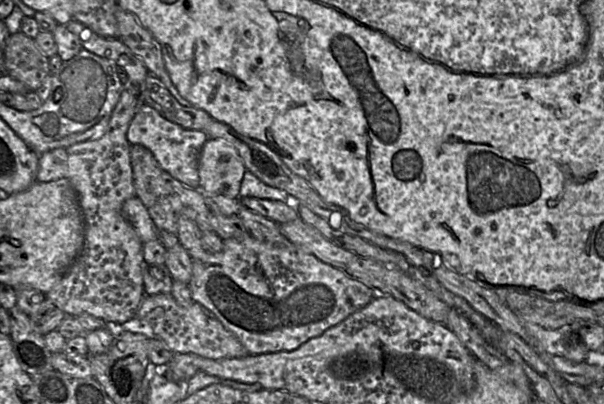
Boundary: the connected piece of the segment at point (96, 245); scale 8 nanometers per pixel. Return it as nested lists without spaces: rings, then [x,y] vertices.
[[[72,19],[66,28],[79,36],[83,48],[114,61],[123,67],[129,78],[102,136],[67,147],[66,178],[74,187],[85,220],[82,251],[61,280],[46,293],[64,313],[72,317],[90,314],[103,320],[107,327],[116,327],[136,317],[144,298],[143,243],[133,226],[122,216],[123,203],[136,196],[130,159],[128,127],[145,104],[145,81],[148,69],[120,39],[105,38],[84,24]]]

